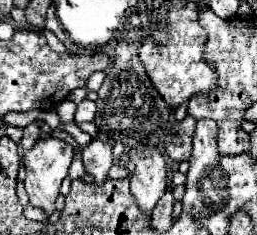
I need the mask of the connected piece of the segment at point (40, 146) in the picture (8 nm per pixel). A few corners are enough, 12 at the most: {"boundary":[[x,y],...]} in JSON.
{"boundary":[[61,138],[37,140],[25,156],[33,206],[55,212],[73,160]]}

